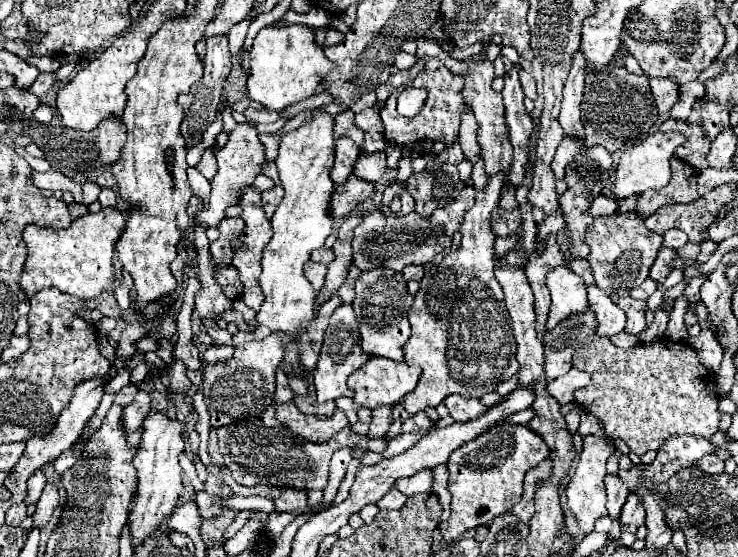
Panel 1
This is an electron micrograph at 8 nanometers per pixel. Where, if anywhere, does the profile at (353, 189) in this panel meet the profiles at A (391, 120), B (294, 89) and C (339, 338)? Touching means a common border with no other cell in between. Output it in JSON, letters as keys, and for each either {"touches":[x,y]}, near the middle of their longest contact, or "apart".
{"A":"apart","B":"apart","C":"apart"}

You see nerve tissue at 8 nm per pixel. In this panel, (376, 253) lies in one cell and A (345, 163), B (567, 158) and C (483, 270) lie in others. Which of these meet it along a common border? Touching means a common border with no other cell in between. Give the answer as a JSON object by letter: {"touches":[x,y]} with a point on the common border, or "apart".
{"A":"apart","B":"apart","C":{"touches":[467,211]}}

